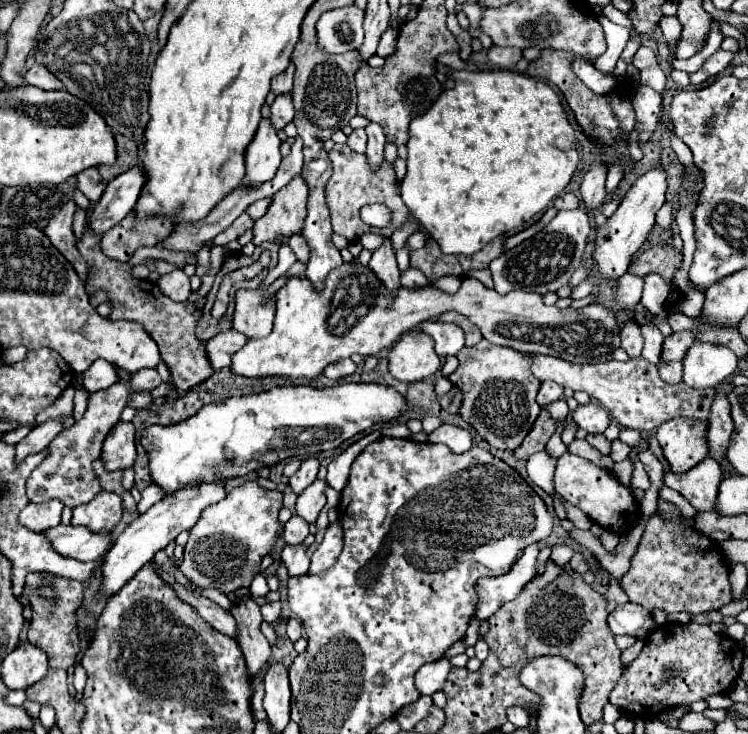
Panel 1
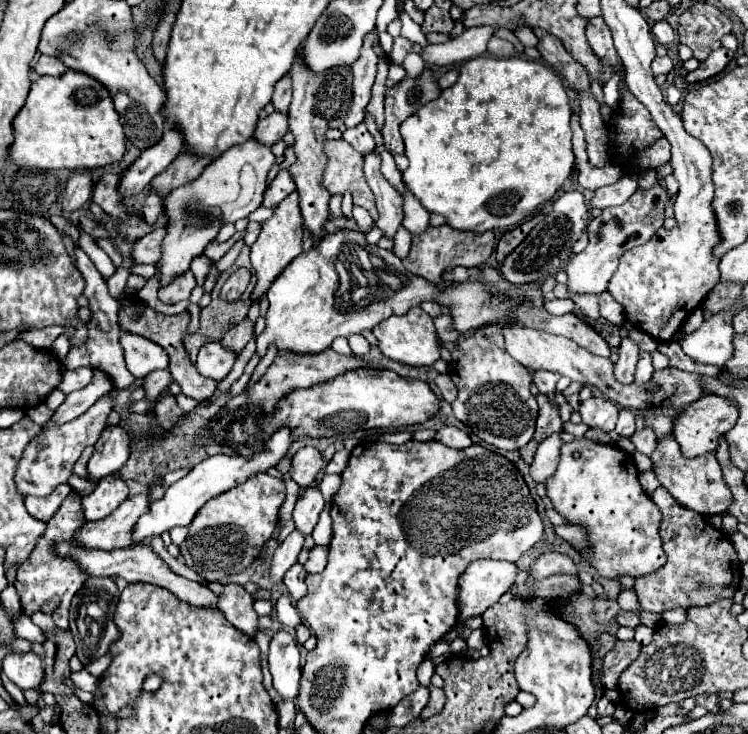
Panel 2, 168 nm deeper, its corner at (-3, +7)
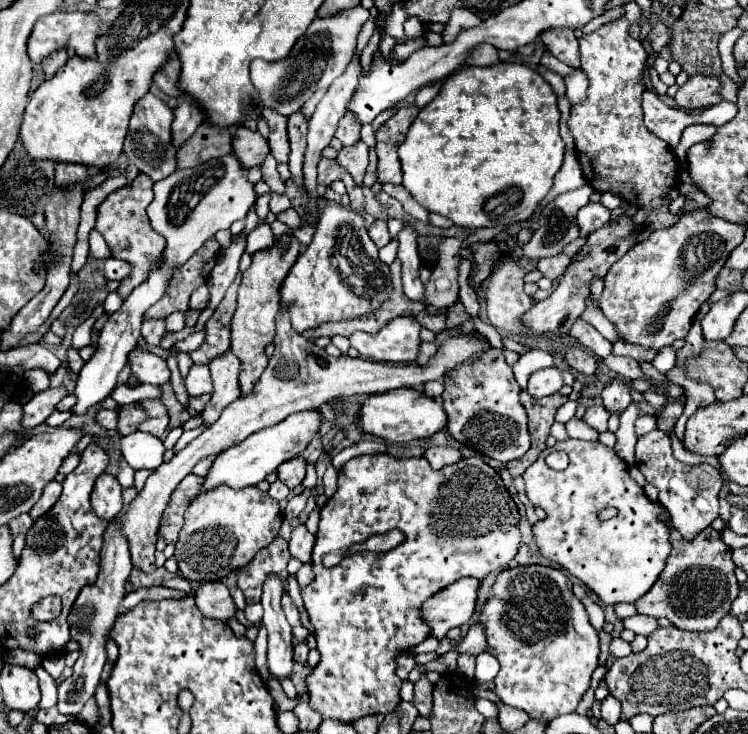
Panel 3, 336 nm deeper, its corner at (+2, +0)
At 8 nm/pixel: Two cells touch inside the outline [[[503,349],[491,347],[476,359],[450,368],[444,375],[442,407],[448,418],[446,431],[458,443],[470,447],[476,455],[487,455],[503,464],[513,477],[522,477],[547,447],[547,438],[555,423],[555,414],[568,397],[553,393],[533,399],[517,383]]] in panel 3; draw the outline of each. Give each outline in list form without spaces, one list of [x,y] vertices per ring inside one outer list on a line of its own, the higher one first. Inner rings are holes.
[[[491,347],[476,359],[450,368],[444,375],[442,407],[448,418],[446,431],[476,455],[487,455],[503,464],[520,459],[531,445],[528,415],[520,402],[522,388],[508,365],[503,349]]]
[[[521,390],[520,402],[528,415],[528,432],[531,445],[523,457],[506,464],[507,471],[513,477],[522,477],[530,467],[539,458],[539,454],[547,447],[547,438],[550,435],[551,428],[555,423],[555,414],[557,409],[568,401],[559,393],[553,393],[541,399],[533,399],[527,390]]]

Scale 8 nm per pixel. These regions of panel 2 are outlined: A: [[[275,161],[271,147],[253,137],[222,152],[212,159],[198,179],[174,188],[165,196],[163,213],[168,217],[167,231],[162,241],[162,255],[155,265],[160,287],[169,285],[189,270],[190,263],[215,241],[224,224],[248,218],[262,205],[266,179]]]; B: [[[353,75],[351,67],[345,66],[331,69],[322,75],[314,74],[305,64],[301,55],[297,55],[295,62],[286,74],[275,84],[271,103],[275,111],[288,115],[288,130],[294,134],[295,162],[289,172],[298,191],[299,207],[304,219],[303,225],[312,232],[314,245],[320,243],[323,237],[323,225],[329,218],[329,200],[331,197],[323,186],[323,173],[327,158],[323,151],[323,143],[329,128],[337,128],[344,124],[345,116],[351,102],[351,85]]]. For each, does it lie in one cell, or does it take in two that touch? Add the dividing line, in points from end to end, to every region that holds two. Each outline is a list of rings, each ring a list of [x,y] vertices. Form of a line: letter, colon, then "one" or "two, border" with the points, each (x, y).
A: one
B: two, border (289, 74), (292, 96), (289, 101), (288, 114)

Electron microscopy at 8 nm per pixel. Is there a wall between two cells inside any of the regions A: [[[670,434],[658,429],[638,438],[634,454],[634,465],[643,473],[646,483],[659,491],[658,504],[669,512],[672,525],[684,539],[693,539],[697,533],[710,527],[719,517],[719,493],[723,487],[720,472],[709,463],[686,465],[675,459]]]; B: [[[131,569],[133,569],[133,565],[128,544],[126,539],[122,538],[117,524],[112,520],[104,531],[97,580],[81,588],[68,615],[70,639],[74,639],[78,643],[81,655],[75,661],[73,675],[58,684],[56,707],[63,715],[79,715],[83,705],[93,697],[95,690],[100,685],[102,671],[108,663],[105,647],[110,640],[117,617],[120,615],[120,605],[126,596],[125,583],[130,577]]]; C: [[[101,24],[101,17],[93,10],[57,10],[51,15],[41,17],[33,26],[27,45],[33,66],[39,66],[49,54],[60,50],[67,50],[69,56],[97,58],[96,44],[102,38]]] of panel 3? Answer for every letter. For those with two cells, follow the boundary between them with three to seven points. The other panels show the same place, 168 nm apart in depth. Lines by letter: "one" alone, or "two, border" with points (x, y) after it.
A: one
B: one
C: one

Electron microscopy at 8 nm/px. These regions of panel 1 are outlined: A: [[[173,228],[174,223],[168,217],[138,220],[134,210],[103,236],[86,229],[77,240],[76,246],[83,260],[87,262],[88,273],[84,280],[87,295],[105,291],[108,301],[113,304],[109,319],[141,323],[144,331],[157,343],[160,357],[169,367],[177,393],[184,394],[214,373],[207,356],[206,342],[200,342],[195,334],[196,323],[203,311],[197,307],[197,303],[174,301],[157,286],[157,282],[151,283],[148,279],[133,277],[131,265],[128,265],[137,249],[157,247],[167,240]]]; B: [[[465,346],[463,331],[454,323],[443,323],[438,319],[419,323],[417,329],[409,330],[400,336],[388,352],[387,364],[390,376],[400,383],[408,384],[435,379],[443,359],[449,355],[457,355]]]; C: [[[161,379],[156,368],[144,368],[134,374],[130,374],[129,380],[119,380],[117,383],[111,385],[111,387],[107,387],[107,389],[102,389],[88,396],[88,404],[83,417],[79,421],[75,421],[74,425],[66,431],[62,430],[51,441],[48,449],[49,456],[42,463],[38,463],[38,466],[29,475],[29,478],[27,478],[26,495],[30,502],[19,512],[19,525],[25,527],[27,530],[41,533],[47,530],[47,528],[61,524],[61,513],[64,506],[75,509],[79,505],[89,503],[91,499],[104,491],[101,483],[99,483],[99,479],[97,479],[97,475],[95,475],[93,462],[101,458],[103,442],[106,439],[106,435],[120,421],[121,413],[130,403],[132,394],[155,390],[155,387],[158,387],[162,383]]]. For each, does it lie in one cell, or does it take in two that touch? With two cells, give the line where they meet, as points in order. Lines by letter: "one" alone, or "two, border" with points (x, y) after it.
A: two, border (100, 236), (100, 250), (106, 256), (118, 262), (127, 263)
B: two, border (417, 329), (420, 329), (433, 342), (434, 351), (442, 359)
C: two, border (30, 502), (38, 503), (55, 498), (63, 506)

